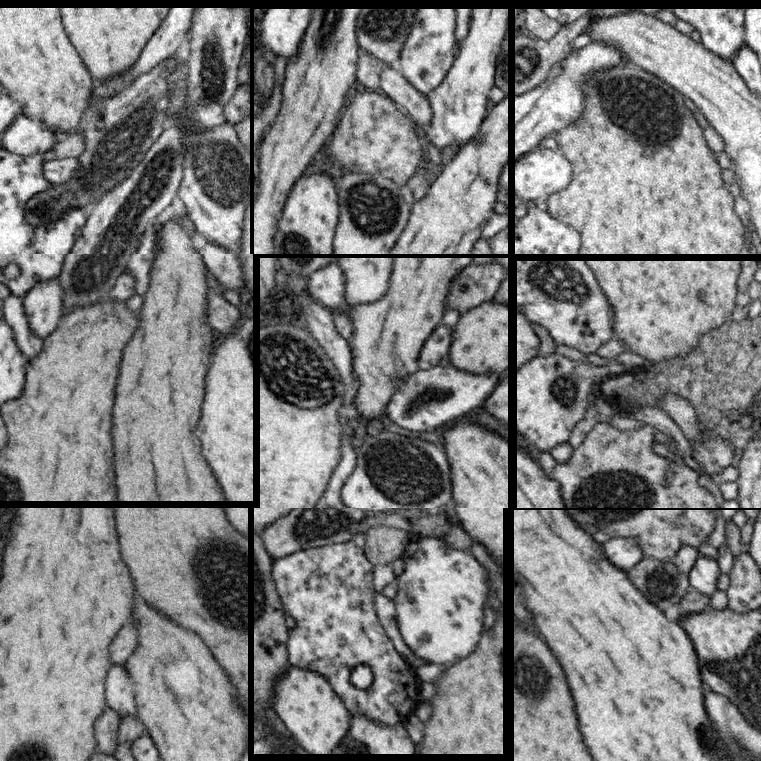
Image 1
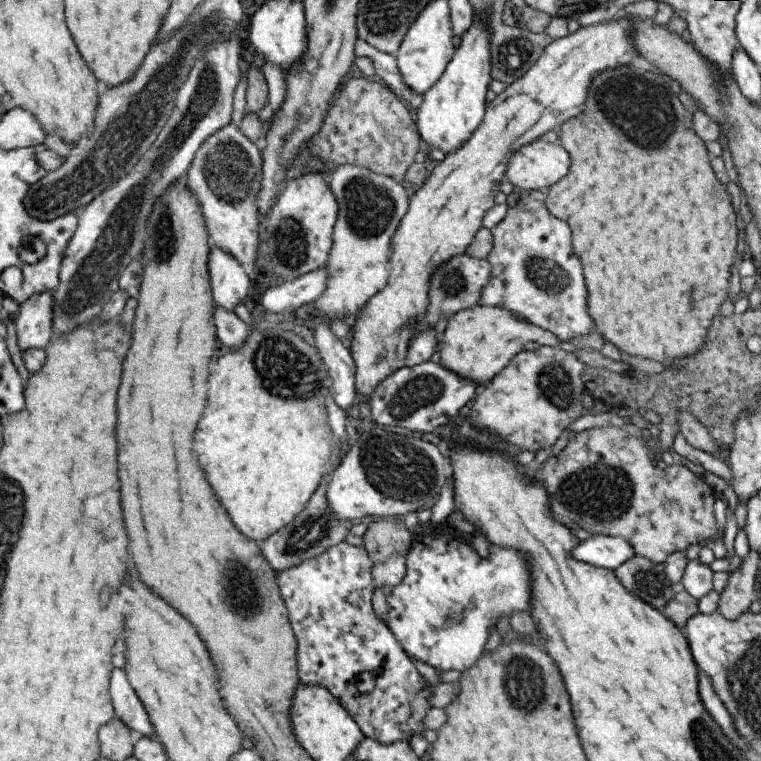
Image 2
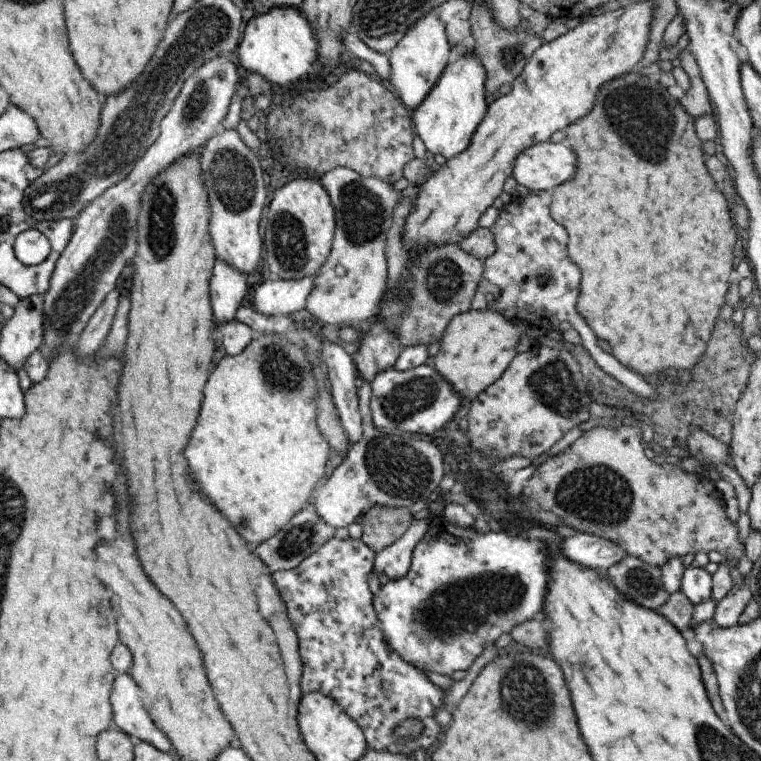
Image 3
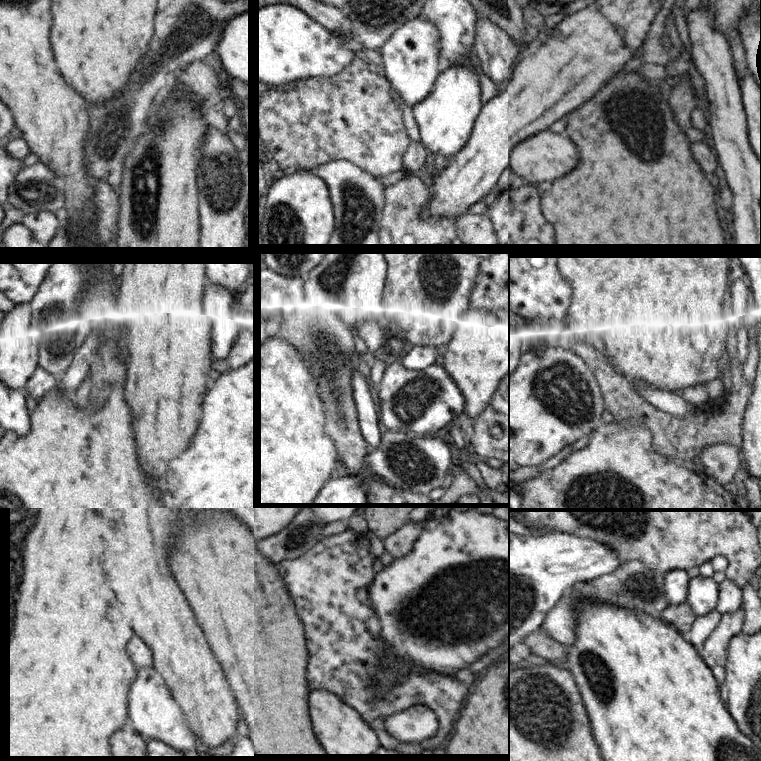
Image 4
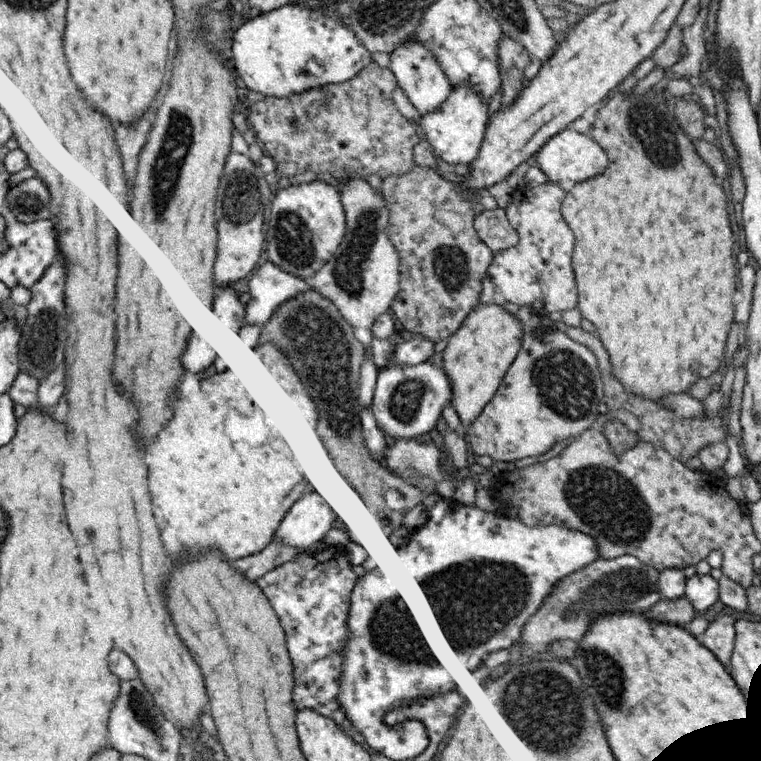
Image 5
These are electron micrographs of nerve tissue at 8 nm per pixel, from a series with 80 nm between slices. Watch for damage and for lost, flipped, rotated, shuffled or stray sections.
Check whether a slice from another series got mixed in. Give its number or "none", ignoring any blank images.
none

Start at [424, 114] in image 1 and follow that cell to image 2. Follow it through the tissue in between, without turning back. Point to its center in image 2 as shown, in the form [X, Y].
[388, 71]

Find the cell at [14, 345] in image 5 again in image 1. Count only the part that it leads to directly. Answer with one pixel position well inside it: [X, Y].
[45, 306]

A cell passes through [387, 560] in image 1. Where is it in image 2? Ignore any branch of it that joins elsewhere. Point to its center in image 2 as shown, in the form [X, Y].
[385, 539]

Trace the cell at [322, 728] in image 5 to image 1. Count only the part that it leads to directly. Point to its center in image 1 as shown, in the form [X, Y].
[309, 705]

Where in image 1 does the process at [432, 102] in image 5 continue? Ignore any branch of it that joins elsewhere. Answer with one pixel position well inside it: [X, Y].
[429, 49]

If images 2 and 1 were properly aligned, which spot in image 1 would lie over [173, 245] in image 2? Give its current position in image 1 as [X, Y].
[169, 253]

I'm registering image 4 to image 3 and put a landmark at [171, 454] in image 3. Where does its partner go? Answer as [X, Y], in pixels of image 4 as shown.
[176, 463]

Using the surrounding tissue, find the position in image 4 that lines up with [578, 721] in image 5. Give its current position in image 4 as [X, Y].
[577, 733]

